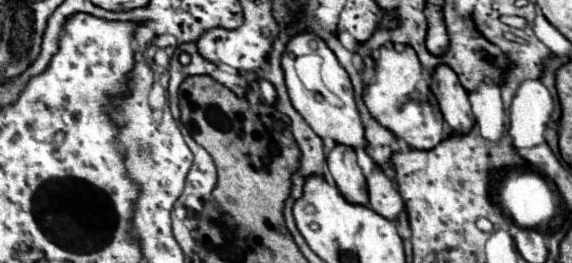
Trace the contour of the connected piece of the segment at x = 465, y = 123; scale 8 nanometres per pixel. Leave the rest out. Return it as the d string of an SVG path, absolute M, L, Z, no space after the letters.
M439 64L433 72L433 94L437 96L439 108L445 122L457 132L469 132L473 126L473 112L465 88L457 80L457 74L447 64Z

